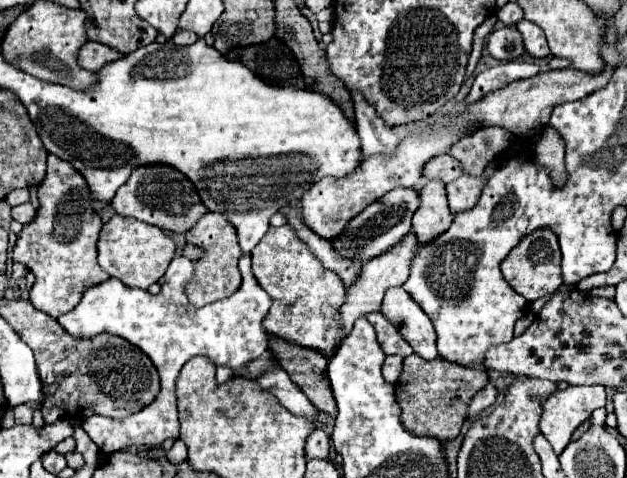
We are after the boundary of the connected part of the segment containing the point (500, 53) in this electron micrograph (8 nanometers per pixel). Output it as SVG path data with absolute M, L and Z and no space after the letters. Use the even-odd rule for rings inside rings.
M501 27L495 29L485 43L491 57L499 61L513 61L525 53L521 33L515 27Z

